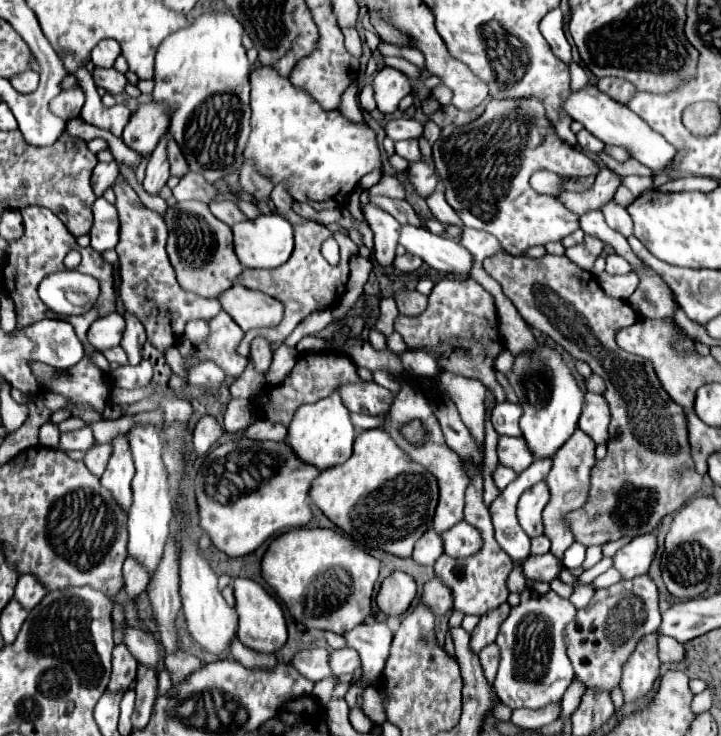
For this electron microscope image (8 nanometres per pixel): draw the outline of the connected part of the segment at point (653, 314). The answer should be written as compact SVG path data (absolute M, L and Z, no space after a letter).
M647 263L641 269L635 269L639 277L639 285L631 295L631 307L645 319L669 319L675 323L673 315L677 303L673 301L673 293L669 285L655 273Z

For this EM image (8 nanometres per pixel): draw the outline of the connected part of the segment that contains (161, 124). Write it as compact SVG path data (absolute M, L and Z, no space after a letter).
M149 101L141 105L123 131L123 141L141 155L153 153L157 143L169 131L169 117L173 109L159 101Z

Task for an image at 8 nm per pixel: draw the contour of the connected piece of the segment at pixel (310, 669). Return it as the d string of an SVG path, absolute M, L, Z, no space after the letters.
M311 649L311 651L299 651L291 661L297 671L301 671L303 677L311 679L313 683L333 677L331 665L329 665L329 651L327 649Z

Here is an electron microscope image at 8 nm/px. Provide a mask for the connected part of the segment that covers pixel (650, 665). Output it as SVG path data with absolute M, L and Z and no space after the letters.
M647 635L647 639L641 639L641 645L637 645L629 657L629 663L625 663L621 679L625 703L637 703L641 697L645 697L645 693L653 689L653 683L659 677L659 665L657 635Z

